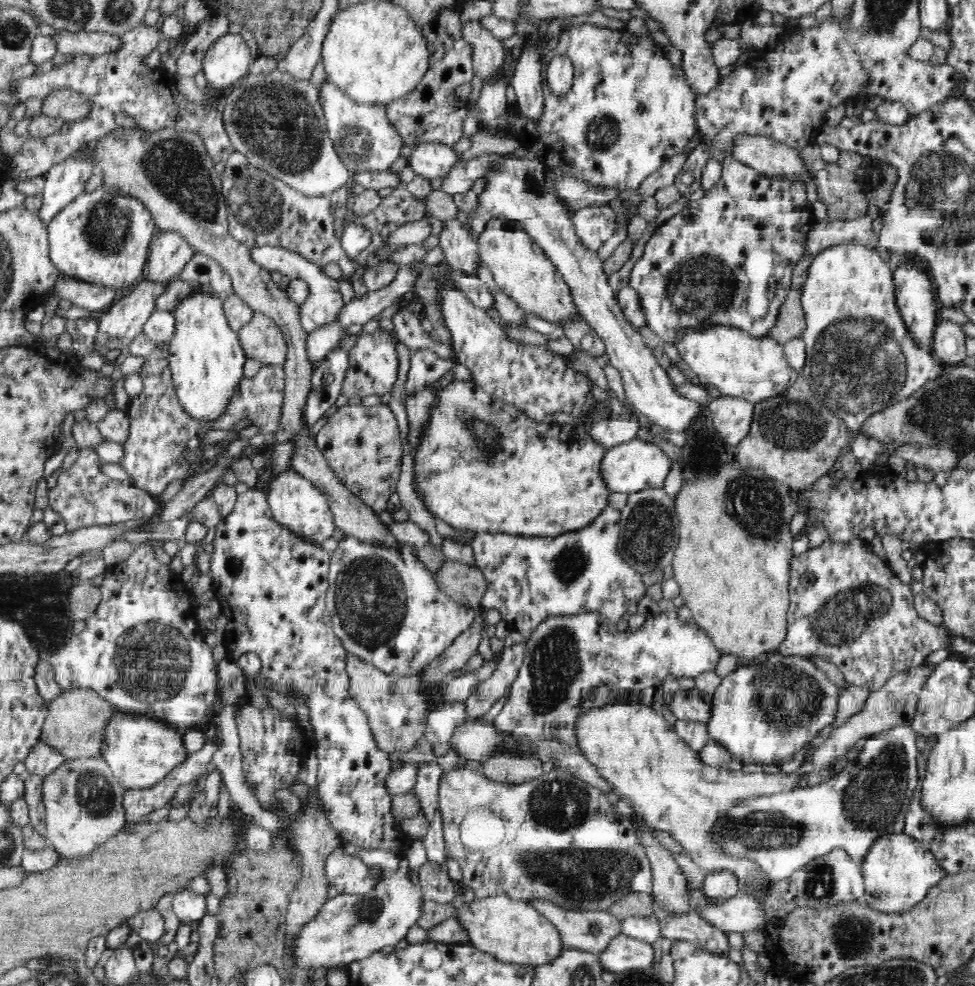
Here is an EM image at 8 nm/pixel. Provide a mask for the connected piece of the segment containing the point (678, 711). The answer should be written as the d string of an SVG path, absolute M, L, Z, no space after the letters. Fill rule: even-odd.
M680 689L680 692L676 694L676 698L674 698L674 702L670 700L665 707L674 712L676 718L680 721L699 722L699 724L707 727L710 720L712 720L712 705L694 700L690 694L694 694L694 690L686 692L685 689Z

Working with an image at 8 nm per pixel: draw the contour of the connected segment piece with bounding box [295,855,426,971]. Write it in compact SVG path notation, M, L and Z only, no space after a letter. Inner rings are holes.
M399 857L398 870L383 878L368 894L337 894L328 899L314 918L301 929L295 941L295 956L301 968L342 968L374 955L385 946L395 946L406 938L424 914L424 893L410 882L408 858Z

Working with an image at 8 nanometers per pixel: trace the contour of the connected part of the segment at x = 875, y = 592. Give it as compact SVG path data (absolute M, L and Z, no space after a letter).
M853 537L847 541L826 538L820 546L791 558L790 608L786 640L779 648L782 656L824 659L834 664L854 686L878 690L897 672L926 662L936 650L949 649L952 634L946 625L939 627L924 620L917 612L917 599L910 585L904 584L888 567L886 558L874 554L868 544Z

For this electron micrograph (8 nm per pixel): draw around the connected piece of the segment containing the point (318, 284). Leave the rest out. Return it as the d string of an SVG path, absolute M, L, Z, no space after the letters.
M266 245L256 247L252 251L254 261L262 265L267 271L278 271L279 273L290 275L293 279L303 280L308 284L310 289L308 300L299 307L300 321L302 321L302 327L306 332L314 332L314 330L318 330L322 326L328 326L328 324L334 324L340 320L340 314L342 314L346 302L342 298L340 282L338 282L333 270L309 262L308 259L301 255L282 247Z

